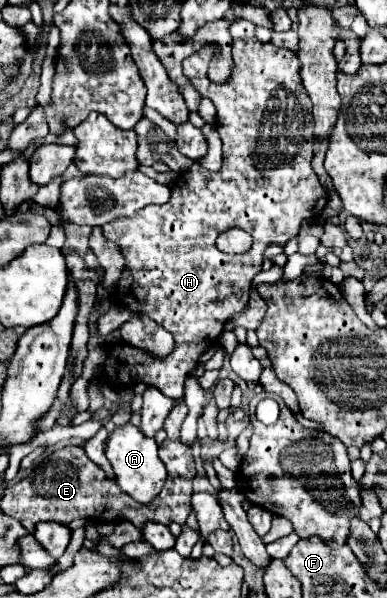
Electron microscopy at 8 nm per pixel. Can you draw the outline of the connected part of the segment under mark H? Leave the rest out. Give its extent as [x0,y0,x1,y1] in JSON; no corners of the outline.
[69,35,328,412]

